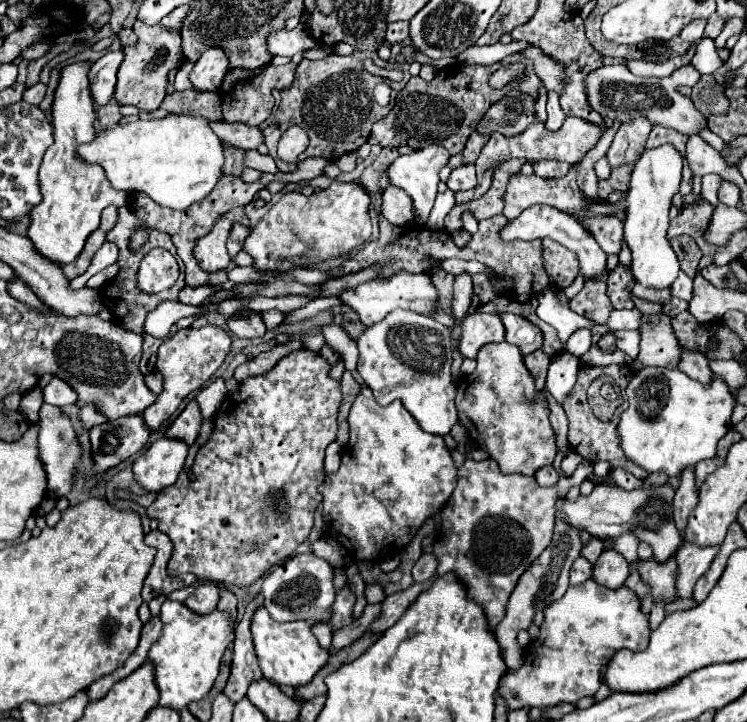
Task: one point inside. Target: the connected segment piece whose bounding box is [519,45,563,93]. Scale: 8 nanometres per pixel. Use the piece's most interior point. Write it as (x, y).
(551, 72)

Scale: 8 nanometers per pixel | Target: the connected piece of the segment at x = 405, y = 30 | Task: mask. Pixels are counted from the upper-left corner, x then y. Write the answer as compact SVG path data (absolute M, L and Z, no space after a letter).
M395 21L389 23L387 27L387 41L393 43L403 43L409 37L409 23L407 21Z

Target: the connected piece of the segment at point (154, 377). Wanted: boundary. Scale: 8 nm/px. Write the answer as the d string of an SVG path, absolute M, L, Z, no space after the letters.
M153 371L145 376L145 383L155 395L159 395L163 389L163 376Z

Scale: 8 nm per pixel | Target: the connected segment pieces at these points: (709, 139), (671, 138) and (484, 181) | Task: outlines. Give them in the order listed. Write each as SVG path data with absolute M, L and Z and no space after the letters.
M705 129L705 131L699 133L699 136L719 152L726 149L726 143L709 129Z
M653 127L653 129L651 129L651 135L649 135L649 139L647 139L647 149L649 149L649 147L659 147L659 145L665 145L665 143L671 143L671 145L675 145L679 151L685 153L685 143L687 143L685 135L679 135L679 133L673 131L673 129Z
M567 117L563 127L557 129L557 131L551 131L545 127L545 121L535 121L533 125L529 125L521 135L517 137L505 137L501 133L493 133L489 137L489 141L485 143L479 159L475 161L475 167L477 167L477 185L469 191L457 191L455 193L455 199L457 203L463 203L463 201L471 201L471 199L477 199L481 197L489 187L491 187L491 181L489 181L489 171L493 171L499 163L511 159L511 157L525 157L525 159L535 159L535 161L541 161L541 159L557 159L557 161L565 161L569 165L575 165L579 163L579 159L599 141L601 137L601 129L593 123L587 123L579 117Z

